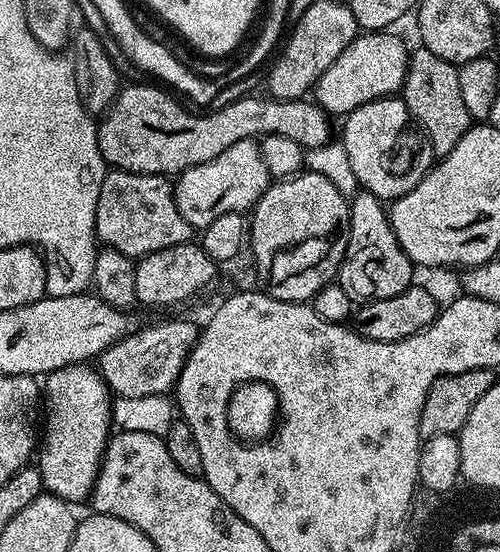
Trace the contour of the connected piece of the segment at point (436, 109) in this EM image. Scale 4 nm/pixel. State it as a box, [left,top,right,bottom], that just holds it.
[403,48,471,156]

